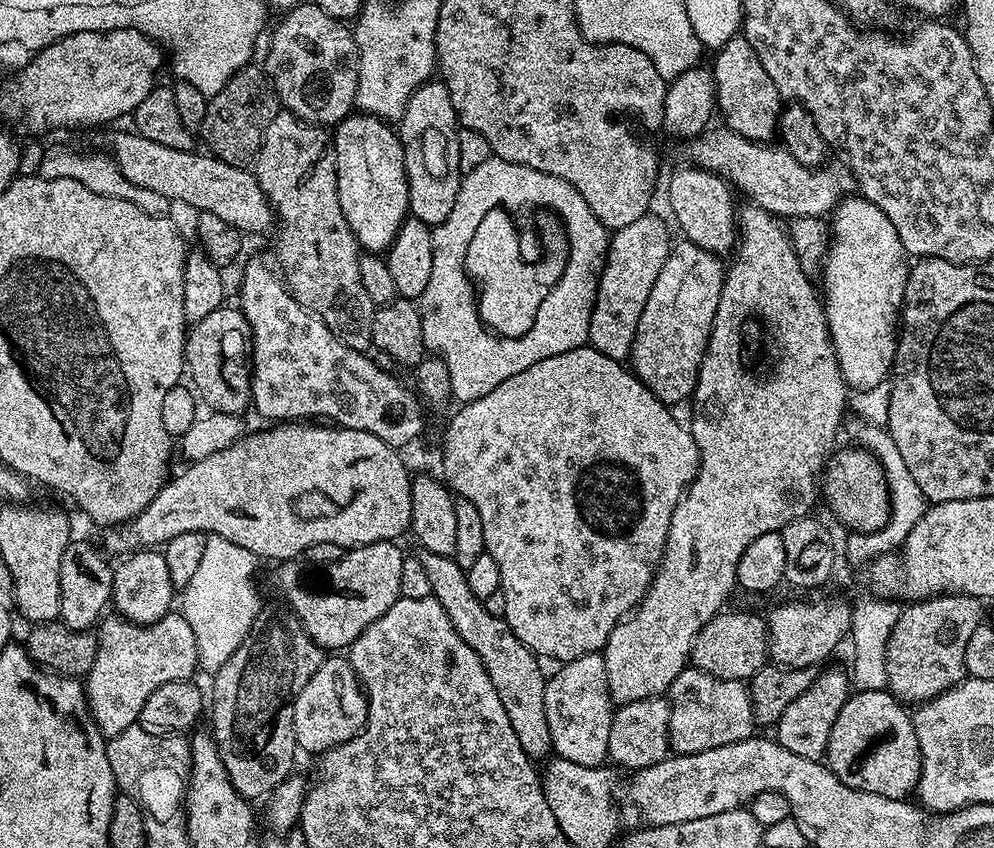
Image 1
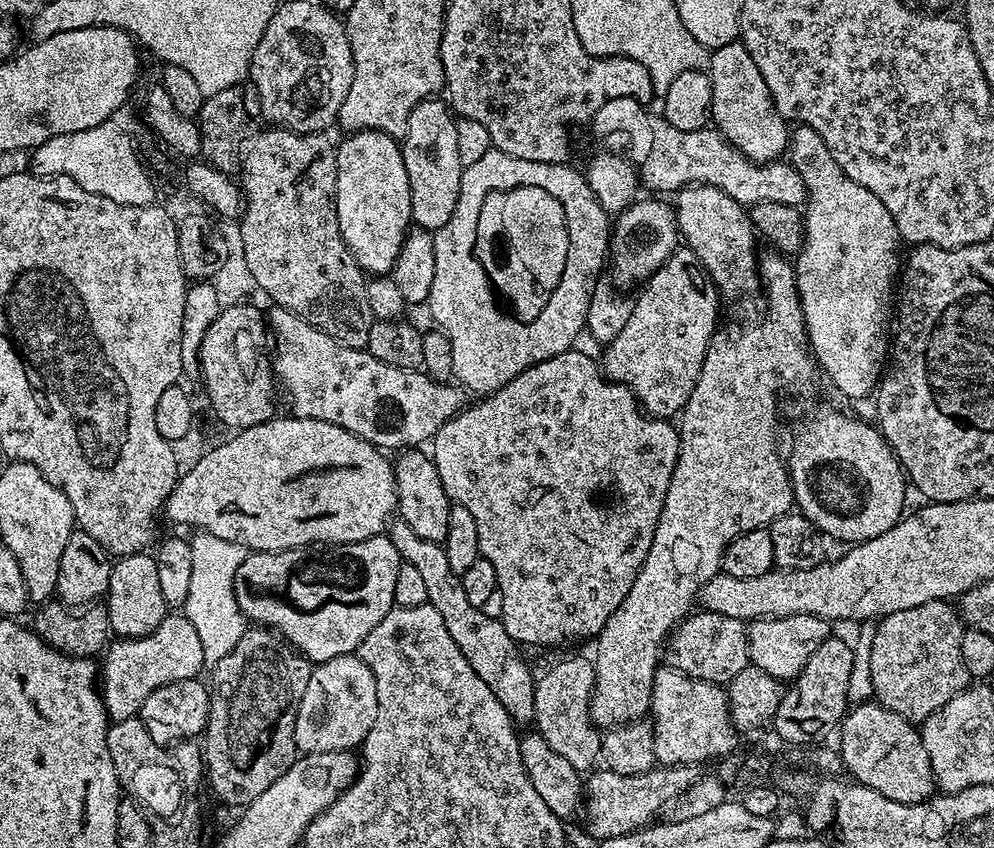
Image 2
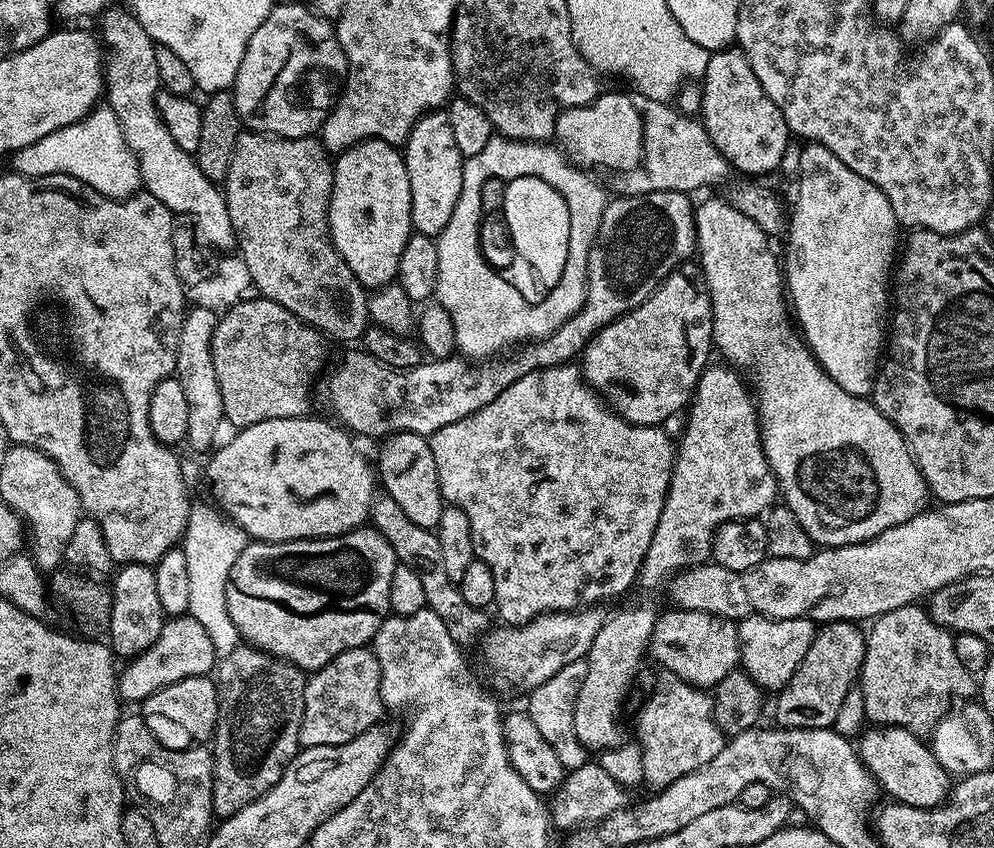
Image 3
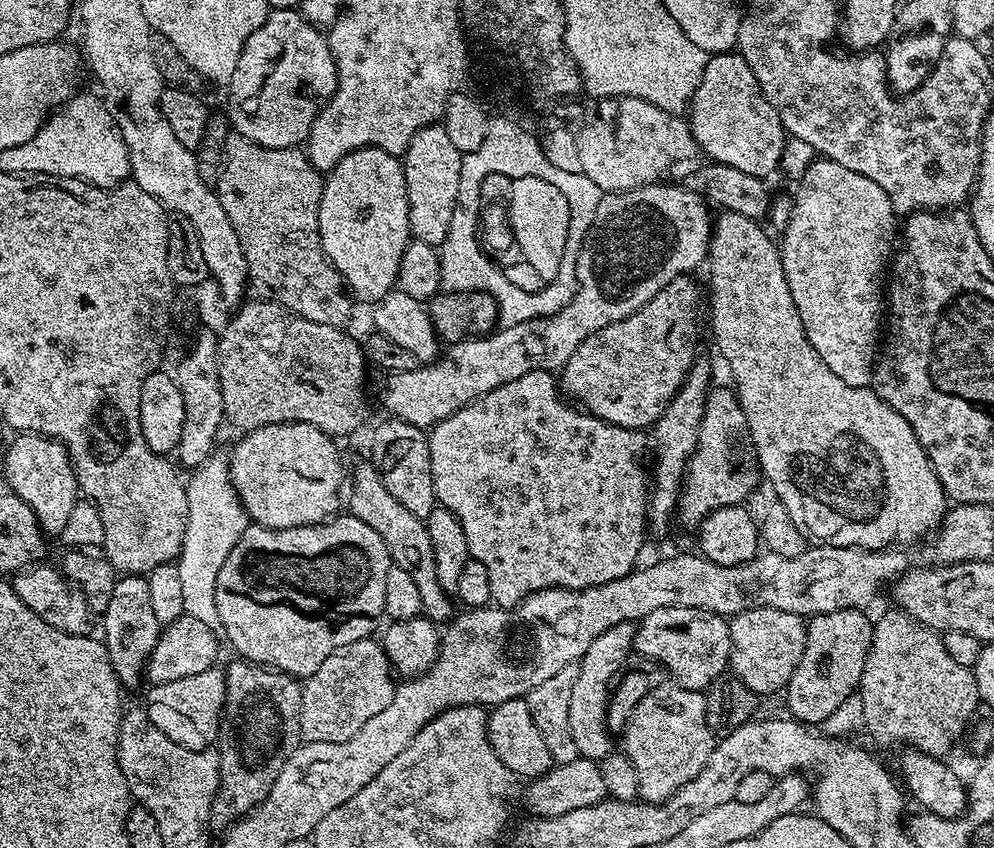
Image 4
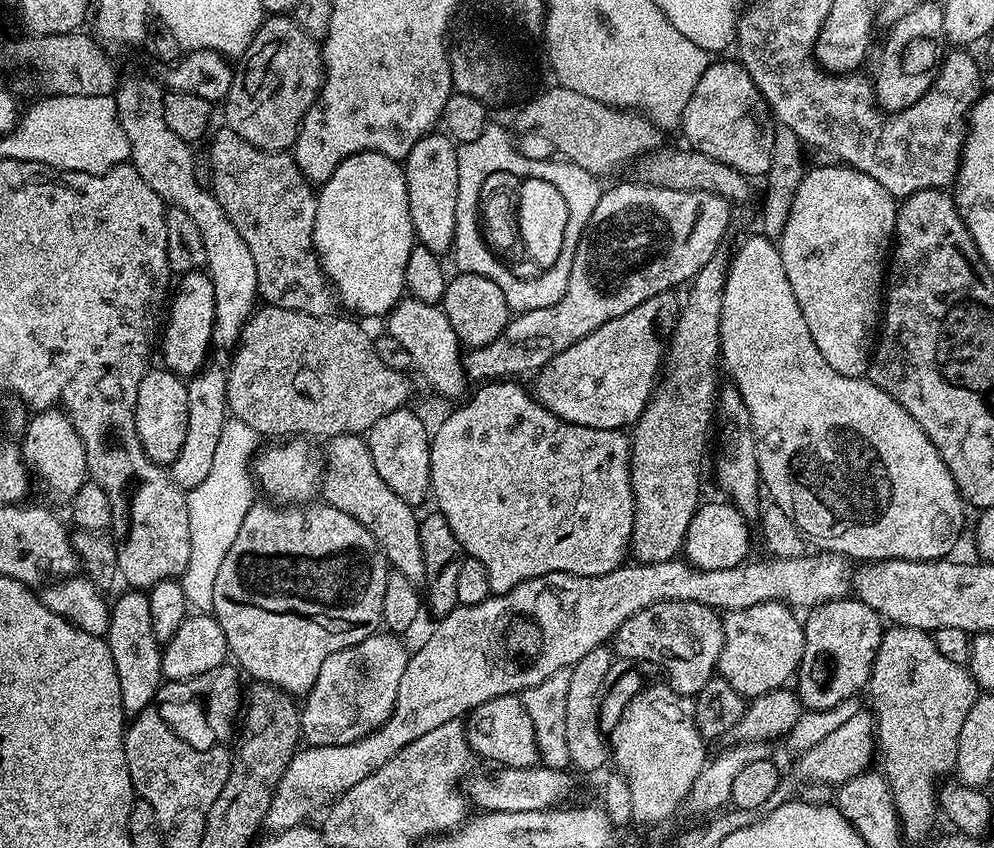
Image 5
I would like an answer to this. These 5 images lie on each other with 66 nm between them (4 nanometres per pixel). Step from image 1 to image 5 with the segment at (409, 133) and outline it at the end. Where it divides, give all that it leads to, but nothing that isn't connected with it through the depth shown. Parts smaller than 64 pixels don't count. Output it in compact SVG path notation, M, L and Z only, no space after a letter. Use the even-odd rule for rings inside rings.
M429 134L414 142L414 150L402 162L406 178L406 198L410 210L412 235L416 244L426 246L434 255L451 253L458 210L457 145L447 134Z

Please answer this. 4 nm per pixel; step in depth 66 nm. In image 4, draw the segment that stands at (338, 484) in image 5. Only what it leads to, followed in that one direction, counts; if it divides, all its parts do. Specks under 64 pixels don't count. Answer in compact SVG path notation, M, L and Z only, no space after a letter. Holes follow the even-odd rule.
M370 462L358 465L353 472L351 469L350 488L351 484L352 493L346 496L347 511L366 522L370 530L378 530L382 542L386 542L392 563L402 566L402 570L414 578L418 595L422 597L423 615L437 626L447 625L454 616L454 600L442 590L442 586L438 586L438 574L434 571L434 546L430 542L427 523L421 517L410 514L410 510L406 510L406 506L402 506L402 502L398 502L390 490L386 490L378 470Z

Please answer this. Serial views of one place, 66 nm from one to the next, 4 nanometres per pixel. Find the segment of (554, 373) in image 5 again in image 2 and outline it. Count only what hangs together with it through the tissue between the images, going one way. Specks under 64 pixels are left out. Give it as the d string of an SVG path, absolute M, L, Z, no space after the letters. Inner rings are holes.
M686 246L677 247L642 291L640 297L635 297L626 326L603 349L602 371L615 384L627 386L648 415L672 418L690 402L694 382L698 382L706 350L718 327L716 315L722 297L698 254Z

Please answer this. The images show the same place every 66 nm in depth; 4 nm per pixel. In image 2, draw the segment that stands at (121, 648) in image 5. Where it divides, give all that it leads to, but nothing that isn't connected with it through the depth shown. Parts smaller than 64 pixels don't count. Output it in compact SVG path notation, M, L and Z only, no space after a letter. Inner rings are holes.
M139 552L119 557L113 563L110 574L110 586L106 593L106 607L113 633L120 638L149 636L169 615L166 598L162 598L158 566L155 555Z

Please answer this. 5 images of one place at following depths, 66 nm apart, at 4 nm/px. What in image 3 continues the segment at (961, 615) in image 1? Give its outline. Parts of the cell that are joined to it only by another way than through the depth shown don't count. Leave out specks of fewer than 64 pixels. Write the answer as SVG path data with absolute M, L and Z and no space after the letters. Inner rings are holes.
M919 603L907 604L906 606L898 606L898 610L890 610L886 614L875 617L871 621L870 627L867 629L864 638L864 661L860 667L860 678L858 681L858 687L862 698L864 699L864 714L865 717L873 725L876 726L887 726L889 728L905 728L911 732L917 734L928 734L931 733L932 729L936 727L936 724L943 716L948 715L953 708L957 707L958 702L964 702L969 699L968 696L977 691L978 680L977 677L970 670L966 670L966 666L962 666L962 662L958 662L958 654L954 654L954 642L956 641L955 635L949 629L943 628L940 623L934 619L931 611L927 607L921 606Z

